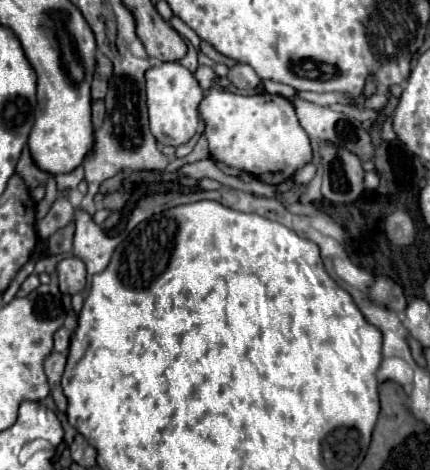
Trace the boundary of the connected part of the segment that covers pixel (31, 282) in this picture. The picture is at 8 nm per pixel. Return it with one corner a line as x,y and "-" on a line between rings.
33,273
33,275
29,275
23,283
21,283
21,287
19,287
19,291
17,291
17,297
27,297
33,289
37,289
39,287
39,277

